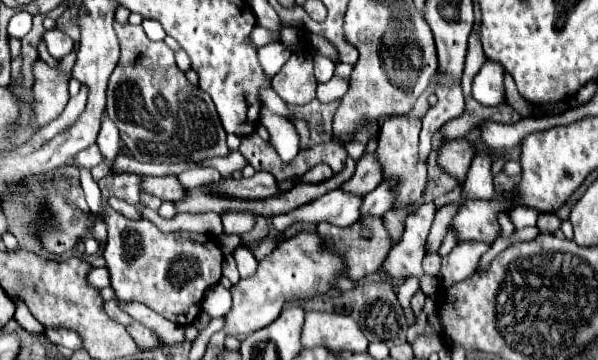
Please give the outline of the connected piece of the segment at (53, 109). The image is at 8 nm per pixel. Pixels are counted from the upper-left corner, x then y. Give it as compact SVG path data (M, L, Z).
M75 51L61 59L61 69L51 69L45 61L33 61L33 121L31 127L39 129L43 123L51 123L59 117L69 101L67 83L71 77L71 63L75 59Z

